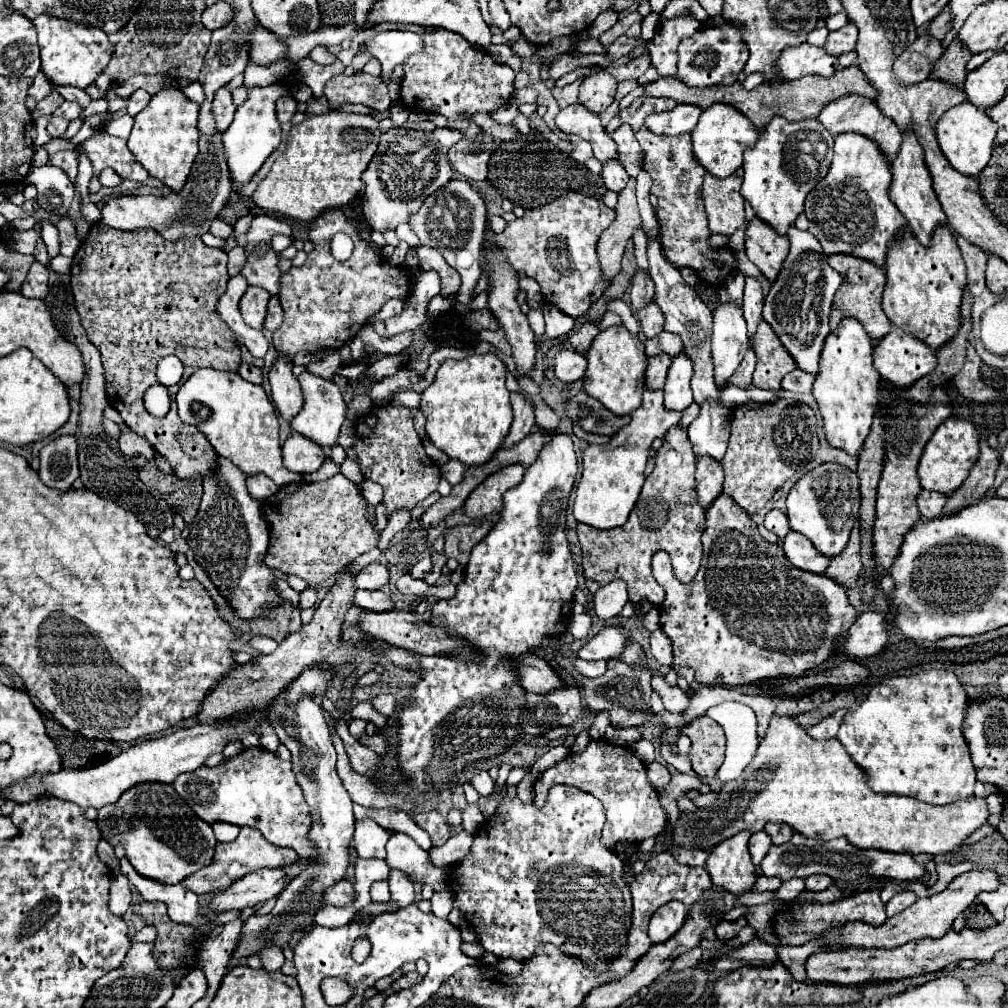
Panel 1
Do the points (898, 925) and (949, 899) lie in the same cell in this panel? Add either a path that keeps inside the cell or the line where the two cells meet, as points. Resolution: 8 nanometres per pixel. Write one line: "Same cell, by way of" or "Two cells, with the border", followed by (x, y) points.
Same cell, by way of (923, 915)

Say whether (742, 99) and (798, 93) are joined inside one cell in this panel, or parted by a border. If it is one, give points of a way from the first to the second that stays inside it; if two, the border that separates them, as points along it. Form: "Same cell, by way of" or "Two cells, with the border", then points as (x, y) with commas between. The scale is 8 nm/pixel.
Same cell, by way of (770, 97)

